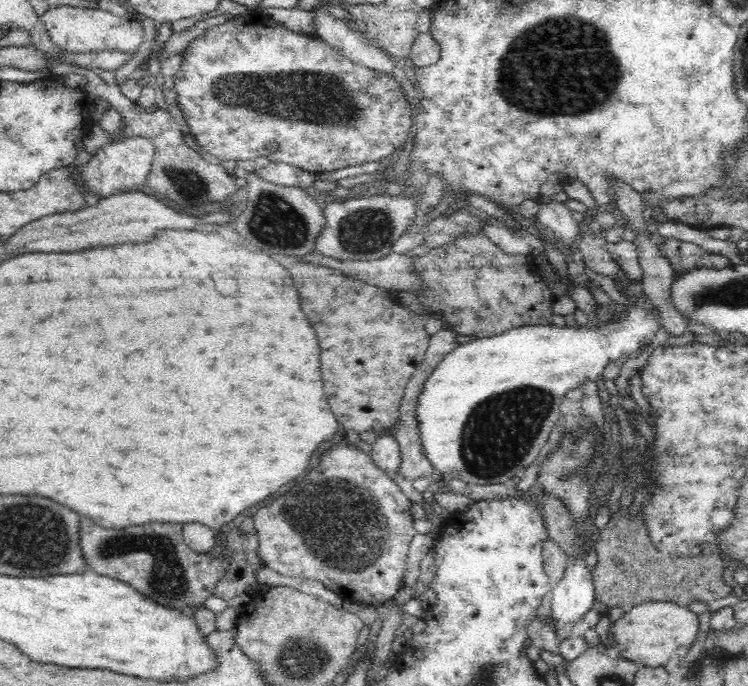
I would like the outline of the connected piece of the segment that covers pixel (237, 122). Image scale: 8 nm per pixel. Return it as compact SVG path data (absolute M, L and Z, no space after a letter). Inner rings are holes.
M252 11L248 15L236 16L220 26L206 30L206 34L194 38L183 52L183 61L178 72L173 77L177 92L177 106L182 109L182 115L190 127L190 134L196 139L198 146L220 160L256 160L259 156L269 158L271 162L292 164L304 169L308 176L340 170L346 166L358 166L366 162L378 162L387 156L394 156L399 149L408 147L407 138L412 127L412 109L398 81L390 74L370 70L353 60L346 58L341 52L332 48L320 37L314 39L311 34L300 34L288 29L282 23L271 20L264 13ZM276 141L279 149L271 153L265 144Z

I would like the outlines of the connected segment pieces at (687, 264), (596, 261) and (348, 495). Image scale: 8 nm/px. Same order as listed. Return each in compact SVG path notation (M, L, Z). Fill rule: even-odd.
M666 239L659 245L666 262L670 262L674 269L674 277L679 277L692 269L731 267L732 263L724 255L707 254L704 248L693 243L684 243L680 240Z
M585 229L581 233L581 237L584 239L578 242L576 247L580 250L587 268L596 274L613 279L621 268L610 255L605 236L602 238L593 236L588 229Z
M344 440L344 444L335 444L327 452L325 452L321 458L320 466L316 467L316 470L310 472L310 476L306 480L302 480L300 484L296 484L288 494L280 496L274 504L270 506L264 506L260 508L254 516L255 532L258 535L259 545L257 548L258 556L262 559L265 567L276 570L278 574L284 576L298 576L302 578L312 578L320 581L328 590L336 592L342 596L343 599L350 599L354 602L363 602L364 604L370 604L370 606L378 606L378 604L384 604L386 600L392 600L396 594L400 592L402 588L402 582L404 582L404 576L406 576L406 560L408 560L408 552L410 550L410 542L416 534L414 529L414 517L410 513L410 506L412 501L408 499L408 496L398 487L398 484L390 476L378 468L371 459L370 453L365 453L354 445L349 445Z

